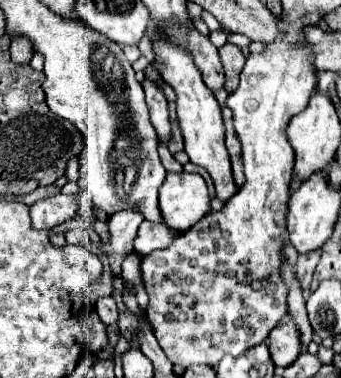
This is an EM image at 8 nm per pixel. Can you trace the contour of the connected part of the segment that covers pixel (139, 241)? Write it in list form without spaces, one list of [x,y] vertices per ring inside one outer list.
[[[142,221],[142,227],[138,229],[138,237],[134,239],[134,251],[142,257],[156,249],[166,249],[174,241],[176,231],[166,227],[164,223],[152,223],[152,221]]]

